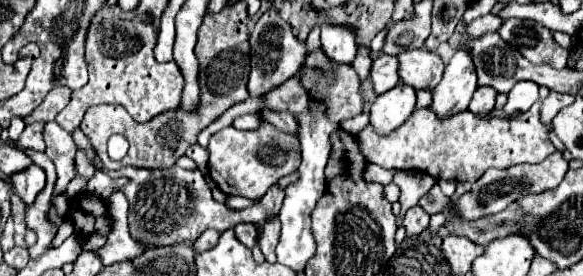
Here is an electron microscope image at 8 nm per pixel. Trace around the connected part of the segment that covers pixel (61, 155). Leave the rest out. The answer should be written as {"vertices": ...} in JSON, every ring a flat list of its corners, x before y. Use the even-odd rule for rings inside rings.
{"vertices":[[49,122,45,132,43,132,47,150,45,154,53,160,55,170,57,170,57,180,55,180,55,190,53,196,59,196,67,190,67,184,77,176,75,172,75,142,69,132,65,132,59,124]]}

